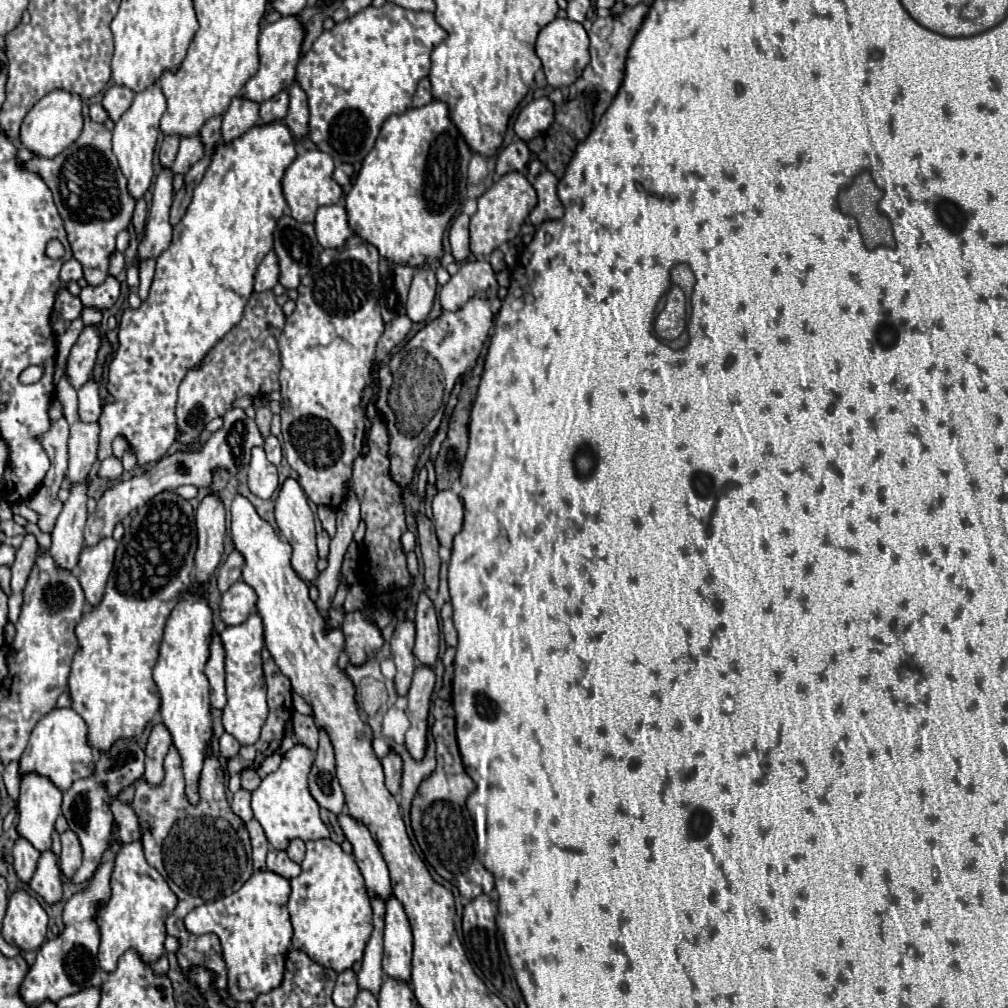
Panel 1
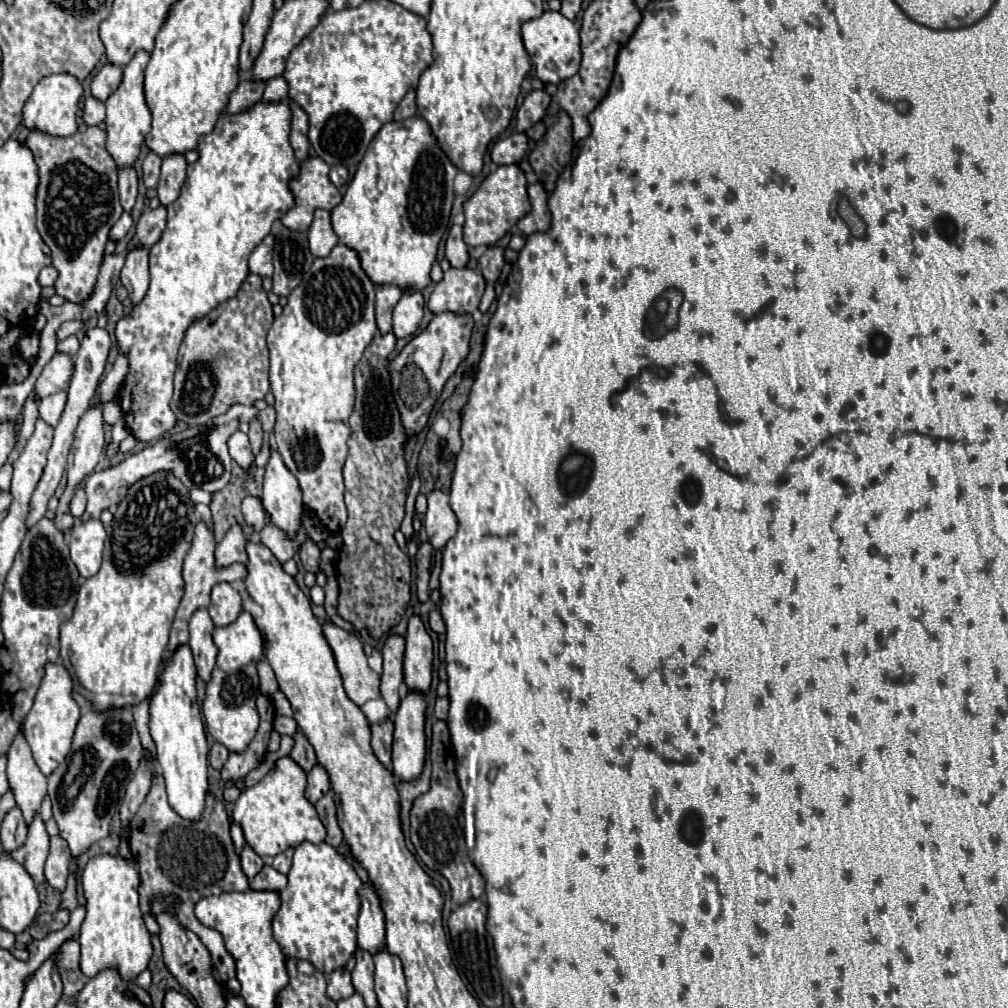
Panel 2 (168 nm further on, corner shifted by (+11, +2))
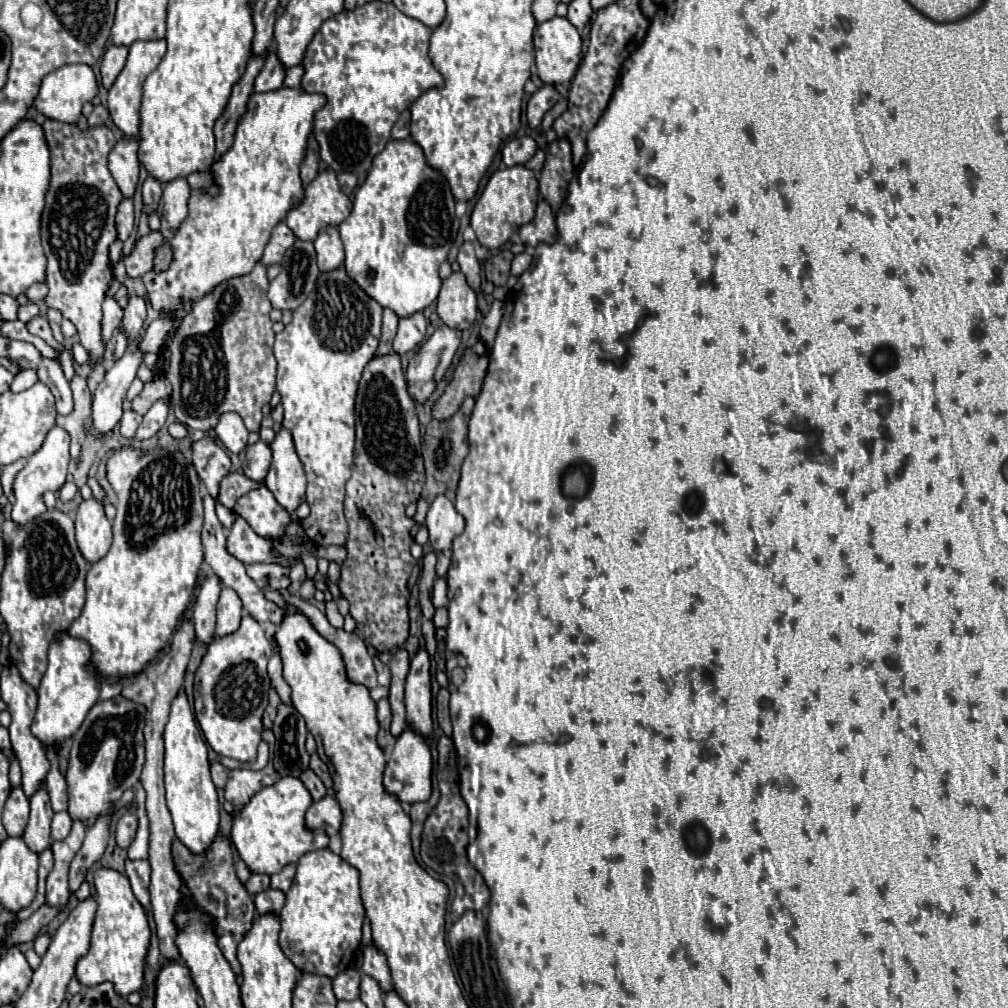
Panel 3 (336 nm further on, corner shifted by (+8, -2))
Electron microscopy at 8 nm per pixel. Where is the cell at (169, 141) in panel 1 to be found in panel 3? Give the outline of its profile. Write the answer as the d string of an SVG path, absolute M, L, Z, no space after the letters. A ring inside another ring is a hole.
M148 177L142 185L142 201L144 201L144 213L146 215L156 213L160 197L162 197L162 185L156 179Z

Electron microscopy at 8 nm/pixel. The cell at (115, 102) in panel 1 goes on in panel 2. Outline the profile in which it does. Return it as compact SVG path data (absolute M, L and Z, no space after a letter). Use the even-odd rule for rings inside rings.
M105 63L91 83L93 97L97 97L99 101L107 101L109 95L113 95L113 91L121 85L121 75L123 75L123 69L119 65Z

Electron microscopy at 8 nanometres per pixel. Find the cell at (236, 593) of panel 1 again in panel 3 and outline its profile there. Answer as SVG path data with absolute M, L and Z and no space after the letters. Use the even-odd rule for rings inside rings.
M222 587L220 599L218 599L218 619L216 619L214 637L218 639L234 633L240 627L240 613L242 613L240 597L230 587Z

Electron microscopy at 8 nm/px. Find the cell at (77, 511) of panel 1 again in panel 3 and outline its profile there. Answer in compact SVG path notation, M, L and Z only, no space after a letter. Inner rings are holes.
M138 347L126 351L124 357L106 373L104 381L98 385L92 401L92 417L94 417L94 427L102 435L106 435L106 431L118 425L122 417L122 401L126 399L126 391L136 377L142 357L144 351Z

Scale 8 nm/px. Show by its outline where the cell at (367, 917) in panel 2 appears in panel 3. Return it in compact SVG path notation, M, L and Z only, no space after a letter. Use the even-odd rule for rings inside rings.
M370 945L370 947L364 949L362 973L374 977L384 993L392 991L392 979L390 979L390 969L386 965L386 957L374 945Z

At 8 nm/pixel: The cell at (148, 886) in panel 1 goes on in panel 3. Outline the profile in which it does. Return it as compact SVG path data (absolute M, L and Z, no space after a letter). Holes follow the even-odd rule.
M98 869L94 873L94 883L96 883L98 911L96 911L94 929L92 929L90 951L78 961L76 979L86 987L94 987L110 981L114 985L114 991L126 997L142 987L150 927L146 921L144 907L134 897L126 875L114 869Z

